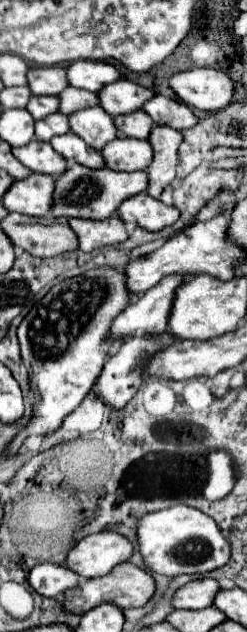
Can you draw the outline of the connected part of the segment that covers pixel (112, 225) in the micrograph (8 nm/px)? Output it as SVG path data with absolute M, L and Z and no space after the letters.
M117 215L103 221L69 219L69 225L79 237L79 249L85 253L105 247L105 245L119 245L129 237L123 221Z

